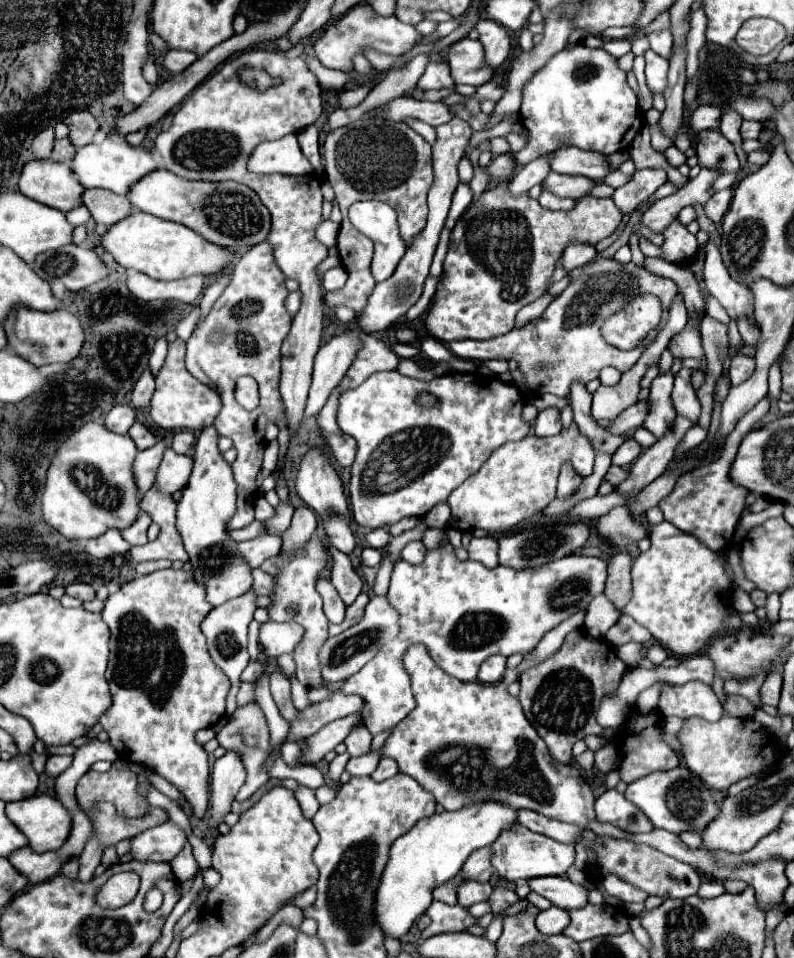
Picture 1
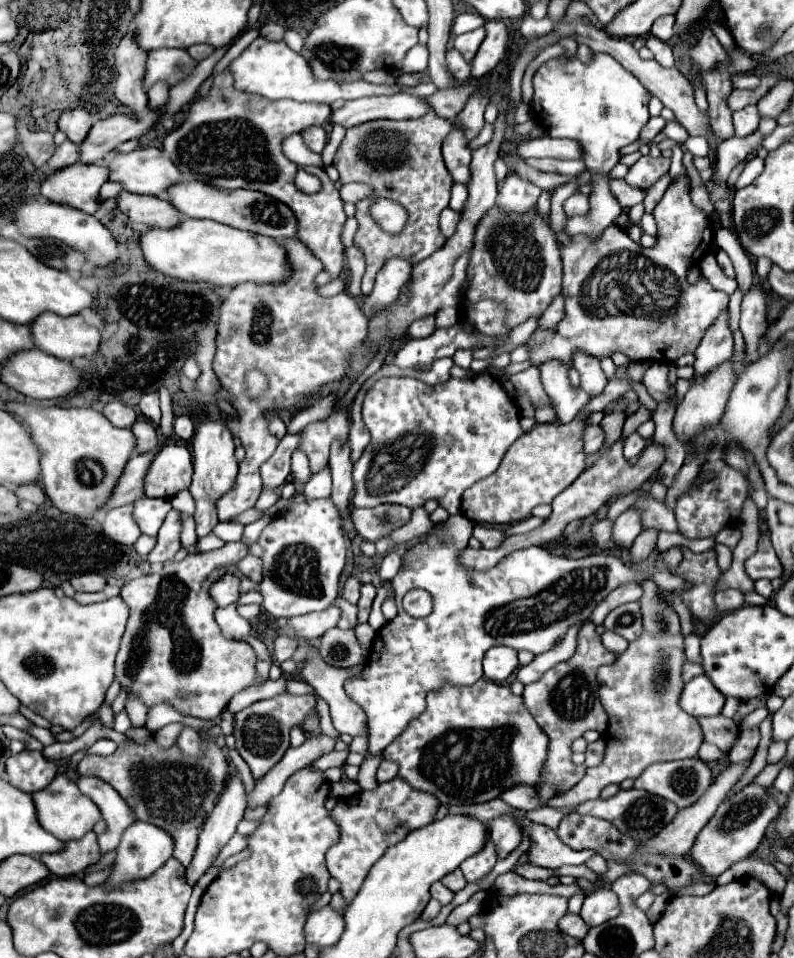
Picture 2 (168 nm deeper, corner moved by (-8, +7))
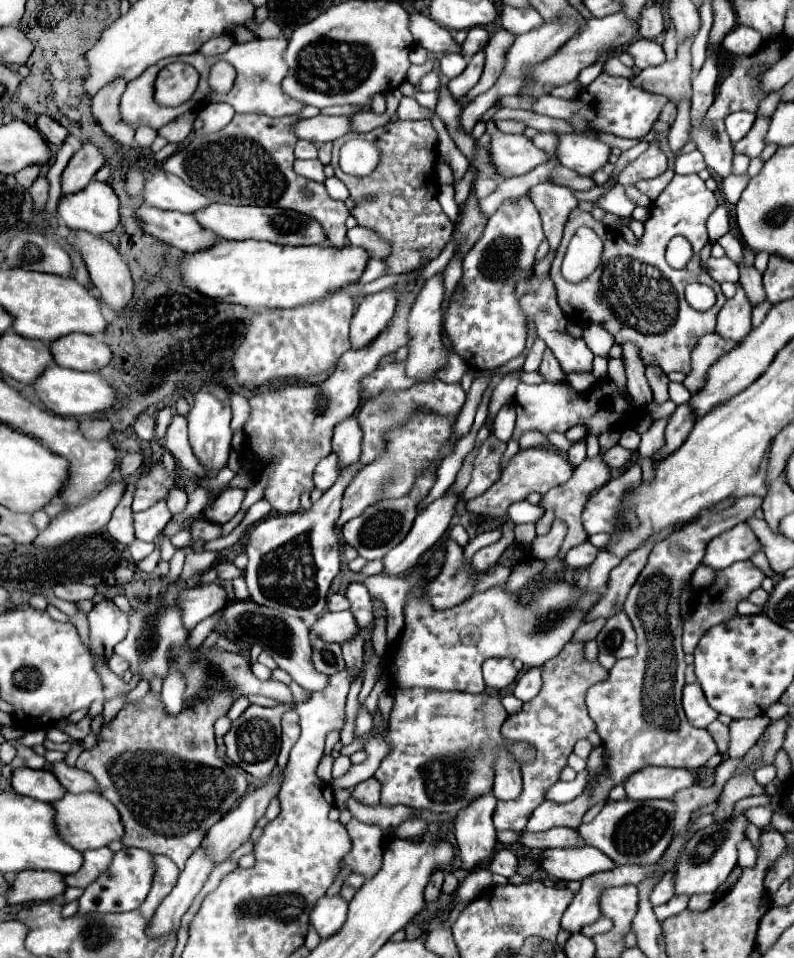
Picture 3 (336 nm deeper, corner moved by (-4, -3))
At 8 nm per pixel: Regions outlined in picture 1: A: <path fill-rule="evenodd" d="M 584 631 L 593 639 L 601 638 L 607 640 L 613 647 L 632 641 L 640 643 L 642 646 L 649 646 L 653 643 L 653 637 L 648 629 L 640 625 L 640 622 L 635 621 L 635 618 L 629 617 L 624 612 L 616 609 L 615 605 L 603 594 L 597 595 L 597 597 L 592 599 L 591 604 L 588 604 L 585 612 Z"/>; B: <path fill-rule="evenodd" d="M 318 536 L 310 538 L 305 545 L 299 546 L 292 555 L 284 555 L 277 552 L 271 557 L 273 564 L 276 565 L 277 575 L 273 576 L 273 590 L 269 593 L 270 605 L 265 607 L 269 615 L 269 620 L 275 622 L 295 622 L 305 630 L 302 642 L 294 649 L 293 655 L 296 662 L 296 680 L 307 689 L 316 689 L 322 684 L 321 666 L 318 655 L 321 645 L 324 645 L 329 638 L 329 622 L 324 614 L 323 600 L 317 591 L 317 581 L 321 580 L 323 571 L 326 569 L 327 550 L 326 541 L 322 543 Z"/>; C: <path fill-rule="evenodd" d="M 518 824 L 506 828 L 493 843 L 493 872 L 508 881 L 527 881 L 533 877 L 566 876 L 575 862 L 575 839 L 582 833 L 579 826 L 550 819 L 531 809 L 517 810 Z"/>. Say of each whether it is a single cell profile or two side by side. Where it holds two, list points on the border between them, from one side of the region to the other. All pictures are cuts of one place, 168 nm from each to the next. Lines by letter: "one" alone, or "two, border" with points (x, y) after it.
A: two, border (621, 612), (605, 632), (604, 638)
B: one
C: two, border (518, 824), (559, 842), (573, 844)

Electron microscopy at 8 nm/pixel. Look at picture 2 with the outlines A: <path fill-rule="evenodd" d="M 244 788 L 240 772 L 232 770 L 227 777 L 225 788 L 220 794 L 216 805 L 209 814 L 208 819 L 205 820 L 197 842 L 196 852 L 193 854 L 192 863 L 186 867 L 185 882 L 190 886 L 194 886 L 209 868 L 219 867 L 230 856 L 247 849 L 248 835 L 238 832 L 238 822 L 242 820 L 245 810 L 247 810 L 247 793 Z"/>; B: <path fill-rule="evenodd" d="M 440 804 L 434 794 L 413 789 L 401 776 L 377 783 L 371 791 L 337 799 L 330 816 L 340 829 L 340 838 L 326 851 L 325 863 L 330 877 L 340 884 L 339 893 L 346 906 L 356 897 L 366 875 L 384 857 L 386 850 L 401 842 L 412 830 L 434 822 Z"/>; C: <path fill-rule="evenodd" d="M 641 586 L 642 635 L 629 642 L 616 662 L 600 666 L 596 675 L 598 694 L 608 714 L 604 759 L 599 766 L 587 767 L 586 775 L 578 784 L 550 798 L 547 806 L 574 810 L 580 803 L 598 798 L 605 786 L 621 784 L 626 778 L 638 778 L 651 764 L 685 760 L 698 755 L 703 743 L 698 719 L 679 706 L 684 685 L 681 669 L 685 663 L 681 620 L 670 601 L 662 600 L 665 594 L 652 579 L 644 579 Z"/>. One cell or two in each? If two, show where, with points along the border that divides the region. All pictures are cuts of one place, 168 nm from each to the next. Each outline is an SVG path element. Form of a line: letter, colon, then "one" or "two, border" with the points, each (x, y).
A: two, border (237, 832), (219, 850), (209, 865), (210, 867)
B: one
C: one

